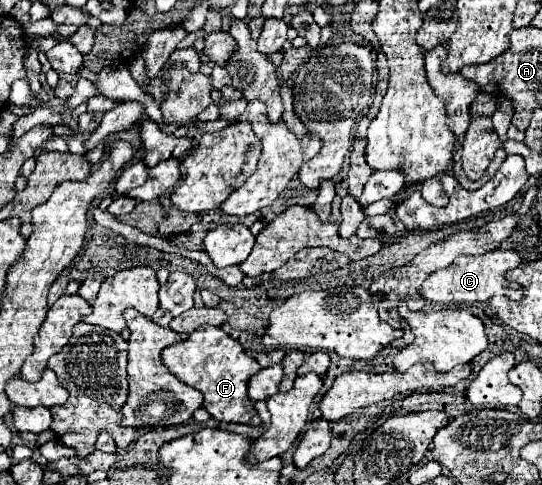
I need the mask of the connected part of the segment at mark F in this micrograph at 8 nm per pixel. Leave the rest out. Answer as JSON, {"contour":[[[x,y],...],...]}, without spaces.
{"contour":[[[205,324],[205,326],[197,328],[187,340],[167,346],[161,352],[161,358],[163,358],[165,366],[169,366],[169,370],[173,374],[177,374],[177,378],[181,378],[181,382],[197,388],[205,396],[203,408],[215,420],[249,424],[249,426],[261,424],[261,418],[259,418],[257,410],[253,408],[253,402],[247,396],[247,382],[253,374],[257,374],[257,370],[261,366],[255,358],[251,358],[243,350],[239,340],[231,338],[221,328]]]}

